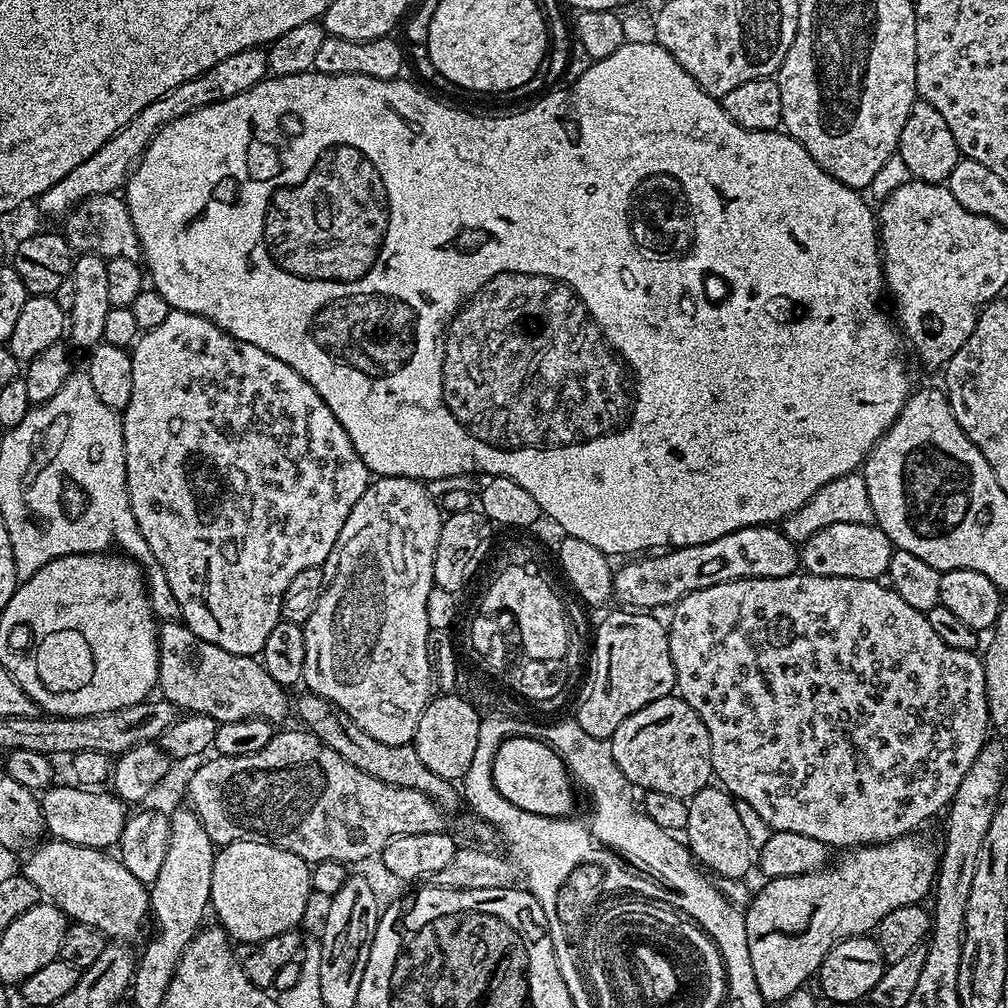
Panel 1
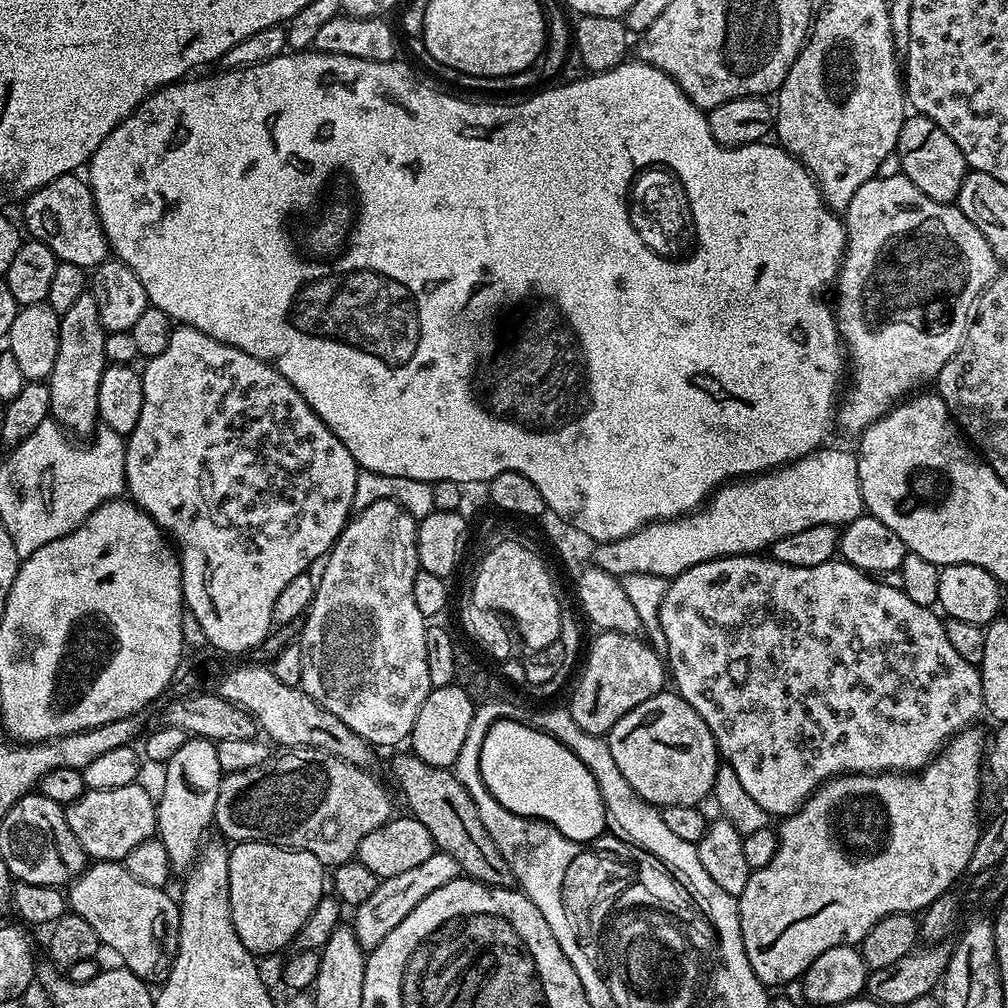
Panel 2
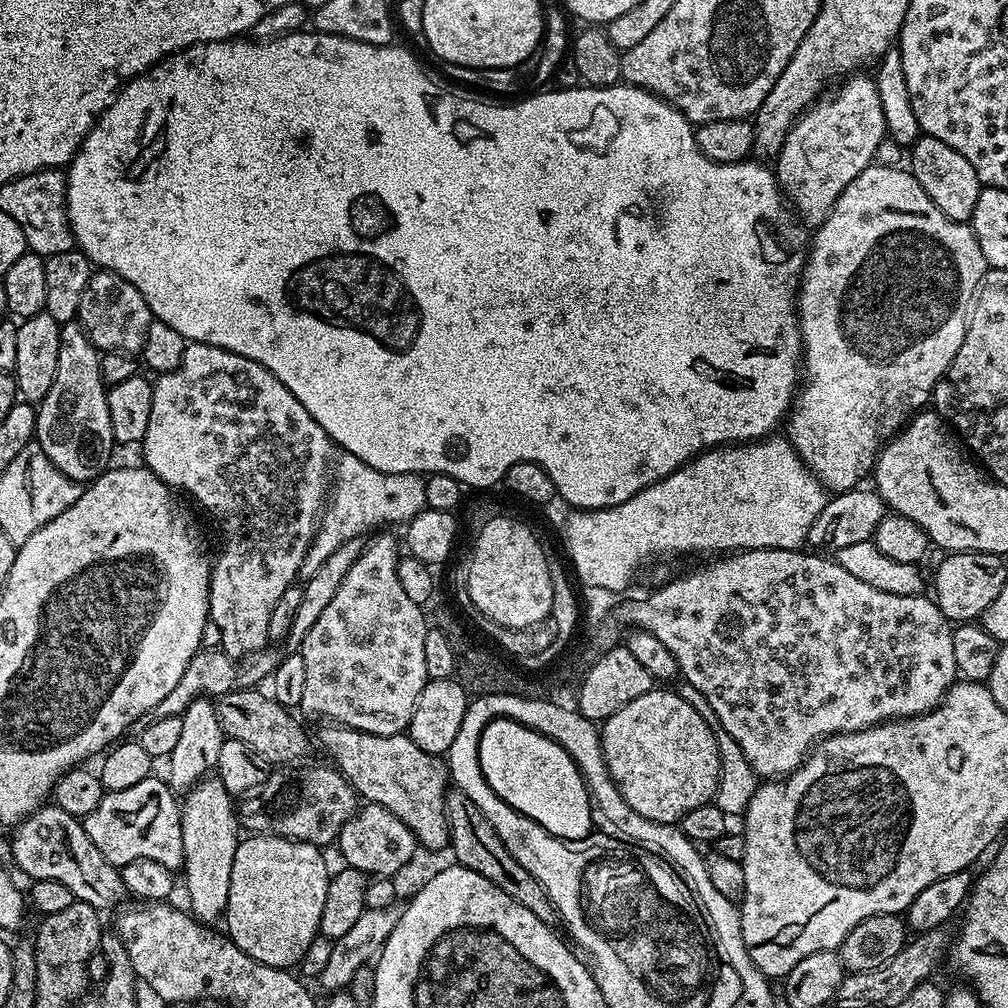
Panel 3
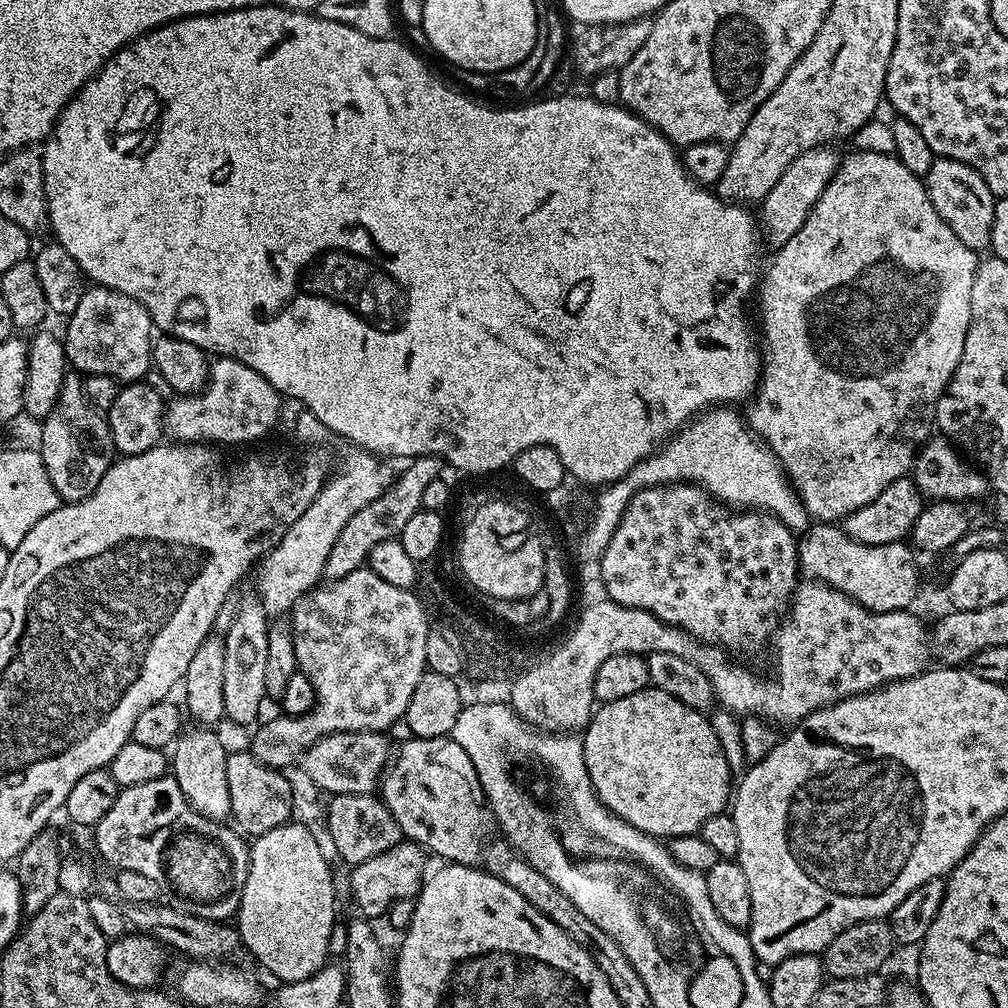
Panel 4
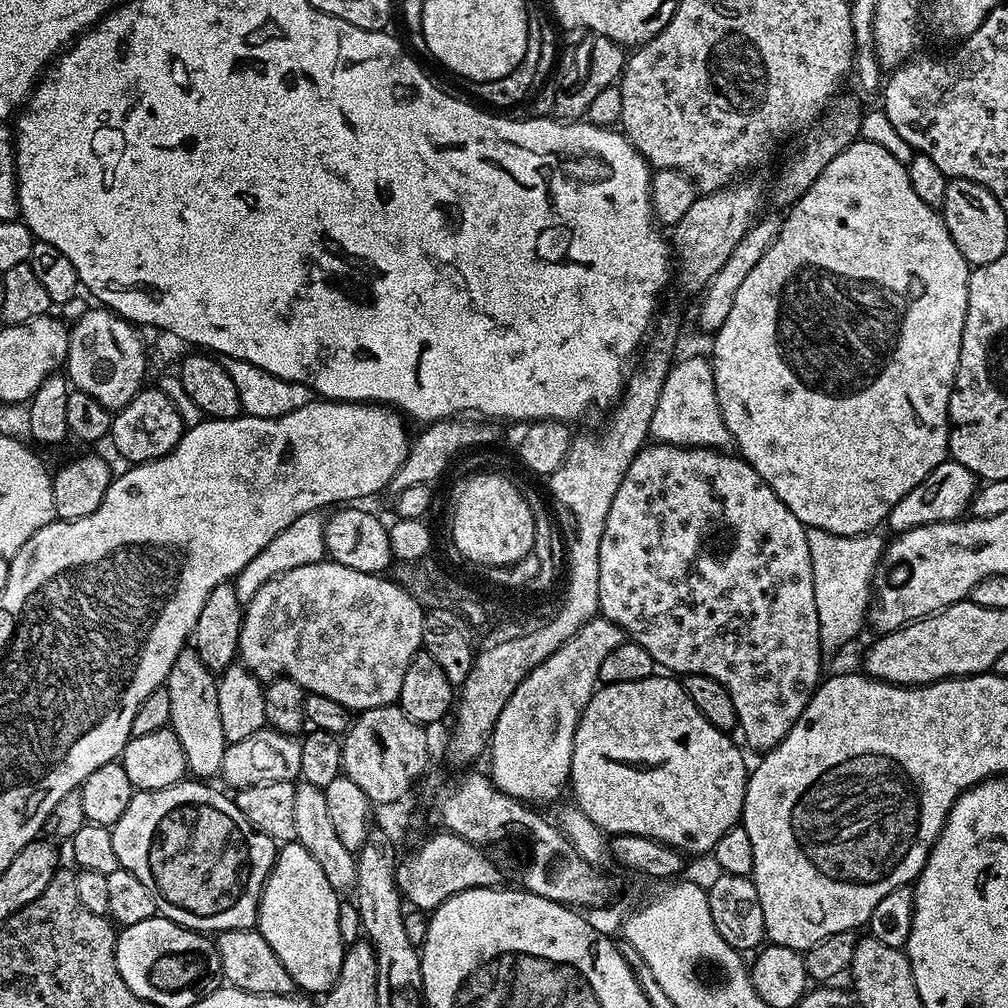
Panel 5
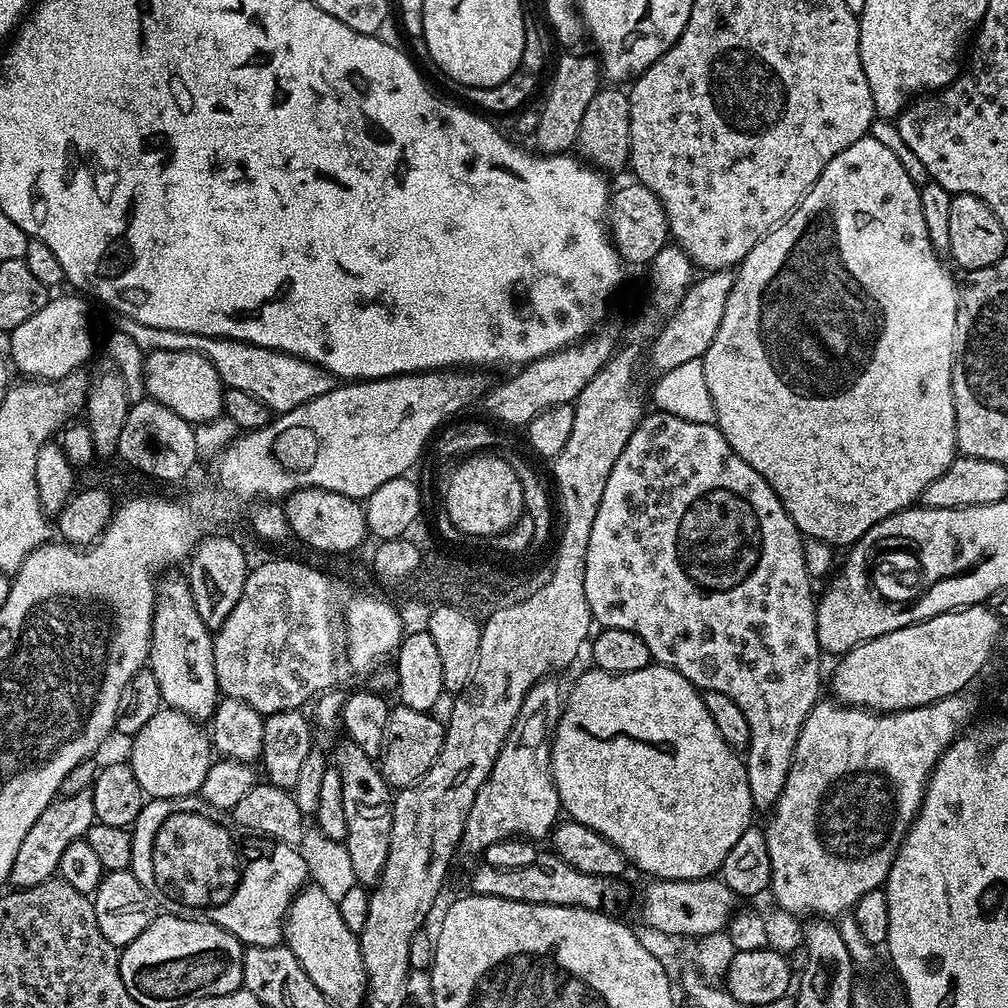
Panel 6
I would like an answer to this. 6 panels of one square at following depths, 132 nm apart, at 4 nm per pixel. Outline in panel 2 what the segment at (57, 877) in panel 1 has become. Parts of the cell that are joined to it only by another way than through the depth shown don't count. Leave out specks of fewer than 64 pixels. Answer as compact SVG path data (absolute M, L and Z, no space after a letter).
M98 860L89 863L88 867L72 881L71 884L67 885L66 895L68 897L68 907L75 915L86 918L86 922L90 922L90 927L94 929L94 934L98 934L101 945L105 949L109 948L114 955L117 956L119 963L125 968L135 974L138 978L142 978L146 982L163 981L164 977L168 975L168 971L172 968L172 957L176 955L176 948L178 946L178 926L180 925L180 906L179 903L168 893L168 890L164 888L155 888L154 886L146 886L146 882L138 882L138 878L134 878L134 874L130 874L130 870L126 870L123 863L115 860Z

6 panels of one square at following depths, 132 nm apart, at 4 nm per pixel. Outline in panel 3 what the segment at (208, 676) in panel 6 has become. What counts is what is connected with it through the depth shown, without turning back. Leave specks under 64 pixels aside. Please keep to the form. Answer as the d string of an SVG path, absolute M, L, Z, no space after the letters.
M205 778L188 789L182 800L180 825L184 850L182 884L188 887L187 907L197 920L214 922L210 920L216 920L219 916L221 919L228 907L230 870L234 870L234 854L242 839L237 805L219 778Z

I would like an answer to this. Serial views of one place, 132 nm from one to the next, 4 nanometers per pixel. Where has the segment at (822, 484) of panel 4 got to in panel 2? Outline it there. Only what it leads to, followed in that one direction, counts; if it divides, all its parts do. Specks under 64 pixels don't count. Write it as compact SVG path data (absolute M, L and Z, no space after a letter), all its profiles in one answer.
M904 175L894 178L882 178L873 176L871 180L862 182L850 198L850 206L842 214L844 221L844 232L848 240L844 244L844 263L840 265L840 274L836 277L834 285L834 311L836 314L836 328L840 332L841 341L846 345L846 356L850 361L850 380L852 385L847 388L842 396L842 403L838 408L838 424L848 432L861 434L870 427L876 420L880 420L888 412L891 412L901 402L907 400L913 394L919 393L925 386L931 385L937 374L954 358L954 354L960 349L960 344L964 341L964 336L968 332L970 317L973 315L976 301L980 299L984 288L996 277L998 271L998 261L994 250L990 250L990 242L982 238L982 230L962 214L962 210L955 203L943 204L934 202L934 198L926 198L914 182Z

